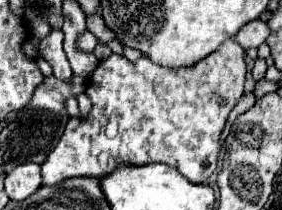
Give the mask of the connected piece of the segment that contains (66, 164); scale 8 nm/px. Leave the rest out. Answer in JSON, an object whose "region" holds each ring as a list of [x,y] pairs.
{"region":[[[228,39],[224,41],[214,53],[210,53],[206,59],[202,59],[200,63],[192,65],[192,67],[180,67],[180,69],[170,69],[170,67],[162,67],[162,65],[156,65],[156,63],[150,63],[150,59],[146,57],[140,57],[136,63],[130,63],[126,61],[122,55],[110,55],[108,59],[100,61],[98,67],[94,69],[94,73],[88,77],[88,83],[86,83],[86,95],[90,97],[92,101],[92,109],[88,113],[86,119],[78,121],[78,119],[70,119],[68,125],[66,125],[66,131],[64,135],[60,137],[58,145],[54,147],[54,151],[48,155],[48,159],[42,163],[42,183],[44,185],[54,185],[54,183],[60,183],[68,177],[96,177],[96,179],[102,179],[102,177],[108,177],[110,173],[116,171],[118,165],[148,165],[148,163],[168,163],[172,167],[176,167],[188,181],[192,183],[202,183],[206,181],[212,173],[216,173],[216,165],[218,165],[218,155],[220,155],[220,135],[224,131],[224,125],[226,125],[226,119],[228,119],[228,113],[234,109],[234,105],[240,101],[240,97],[244,95],[244,77],[246,77],[246,63],[244,63],[244,49],[234,41],[234,39]]]}

